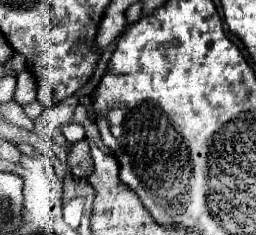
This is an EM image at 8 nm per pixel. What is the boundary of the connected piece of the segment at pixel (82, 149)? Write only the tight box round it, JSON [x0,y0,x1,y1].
[68,140,92,178]

